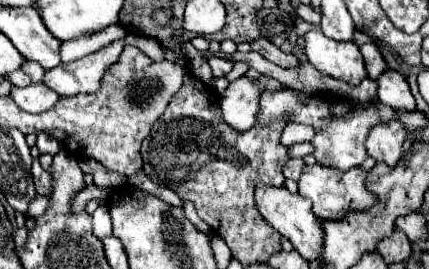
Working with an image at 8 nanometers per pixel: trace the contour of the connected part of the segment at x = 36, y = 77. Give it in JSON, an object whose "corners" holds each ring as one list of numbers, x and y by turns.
{"corners":[[26,60,20,70,28,74,28,76,32,78,32,82,42,82,42,78,44,78,44,74,46,74,46,68,40,68,40,66,38,66,36,62,32,62,32,60]]}

